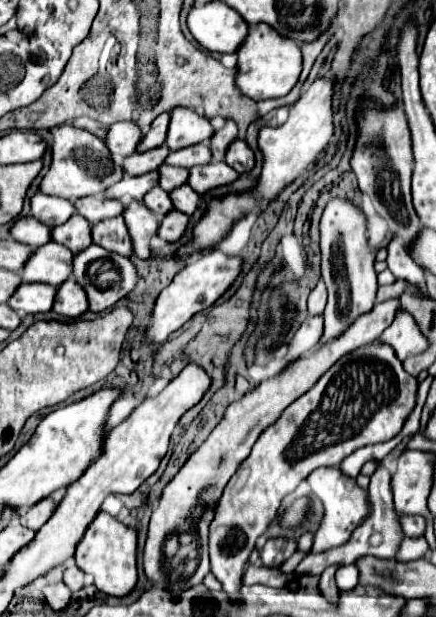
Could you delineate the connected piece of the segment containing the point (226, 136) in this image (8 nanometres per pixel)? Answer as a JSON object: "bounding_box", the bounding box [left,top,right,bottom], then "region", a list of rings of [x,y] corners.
{"bounding_box":[210,121,236,161],"region":[[[226,121],[226,125],[222,129],[218,129],[214,133],[214,137],[210,137],[210,151],[212,151],[212,161],[224,161],[224,153],[228,149],[228,145],[236,139],[236,123],[234,121]]]}

